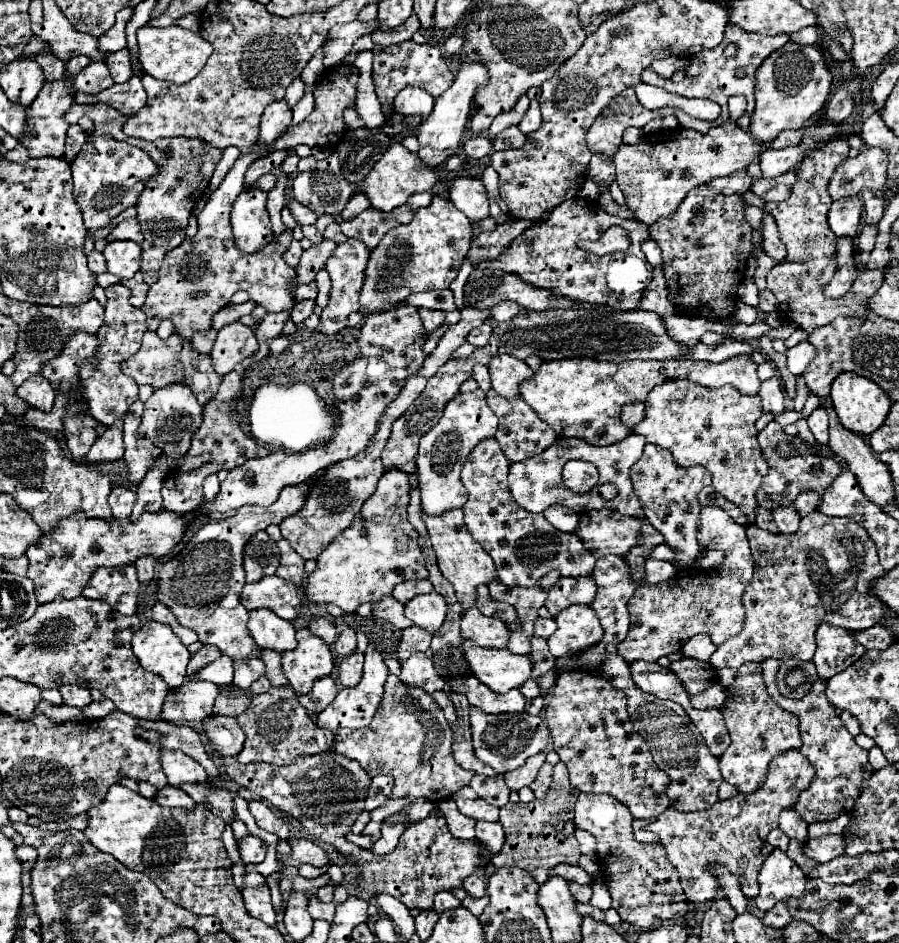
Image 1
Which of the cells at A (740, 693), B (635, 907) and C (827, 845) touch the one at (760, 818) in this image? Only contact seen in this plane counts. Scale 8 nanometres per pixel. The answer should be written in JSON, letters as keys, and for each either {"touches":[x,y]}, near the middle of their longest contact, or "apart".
{"A":{"touches":[767,772]},"B":{"touches":[676,870]},"C":"apart"}

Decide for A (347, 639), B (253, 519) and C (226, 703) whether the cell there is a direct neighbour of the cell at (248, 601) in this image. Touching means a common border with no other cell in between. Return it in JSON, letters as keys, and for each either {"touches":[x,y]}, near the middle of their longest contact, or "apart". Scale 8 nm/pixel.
{"A":"apart","B":{"touches":[241,602]},"C":"apart"}

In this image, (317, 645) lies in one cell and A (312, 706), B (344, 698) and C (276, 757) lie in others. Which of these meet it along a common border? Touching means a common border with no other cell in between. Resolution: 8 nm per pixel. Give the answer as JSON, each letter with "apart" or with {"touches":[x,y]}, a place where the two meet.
{"A":{"touches":[313,686]},"B":"apart","C":{"touches":[293,690]}}

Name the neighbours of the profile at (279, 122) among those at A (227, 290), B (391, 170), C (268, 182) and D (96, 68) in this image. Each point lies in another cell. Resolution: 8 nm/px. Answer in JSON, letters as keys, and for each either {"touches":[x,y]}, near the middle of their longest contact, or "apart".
{"A":{"touches":[264,143]},"B":"apart","C":"apart","D":"apart"}

